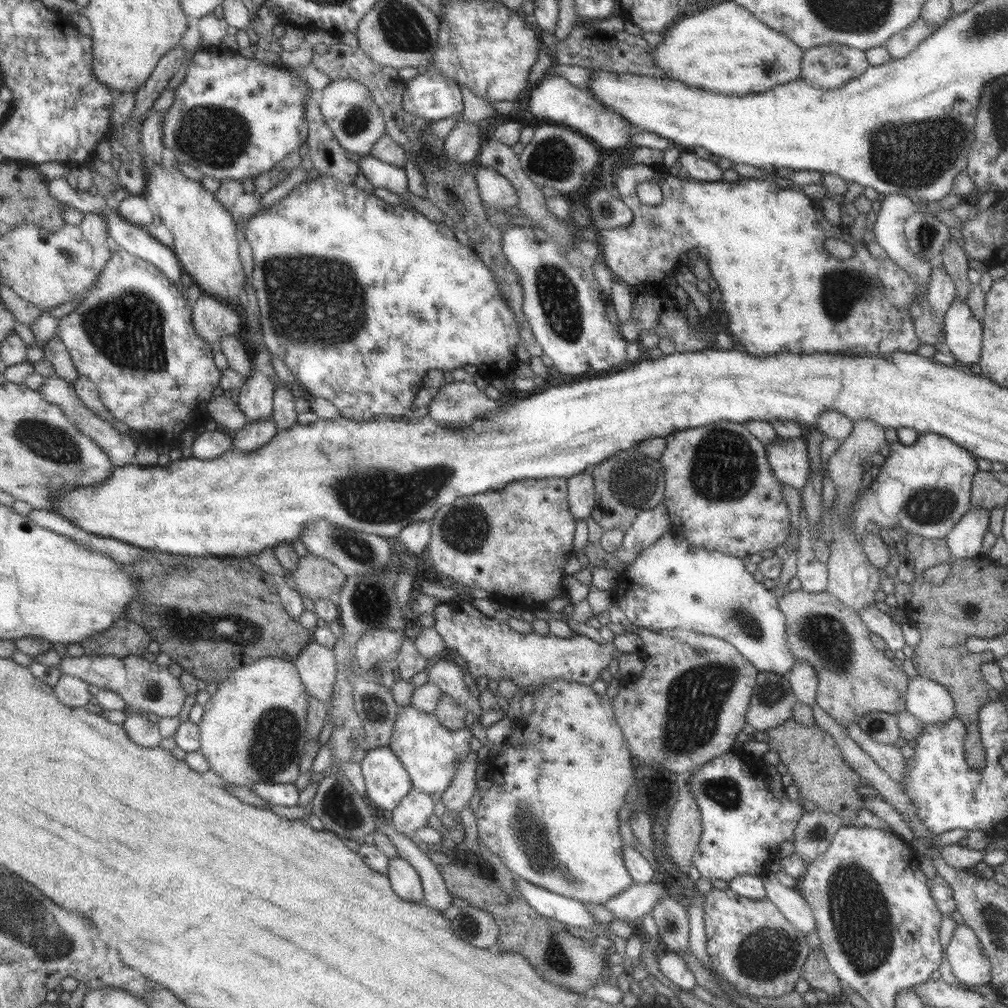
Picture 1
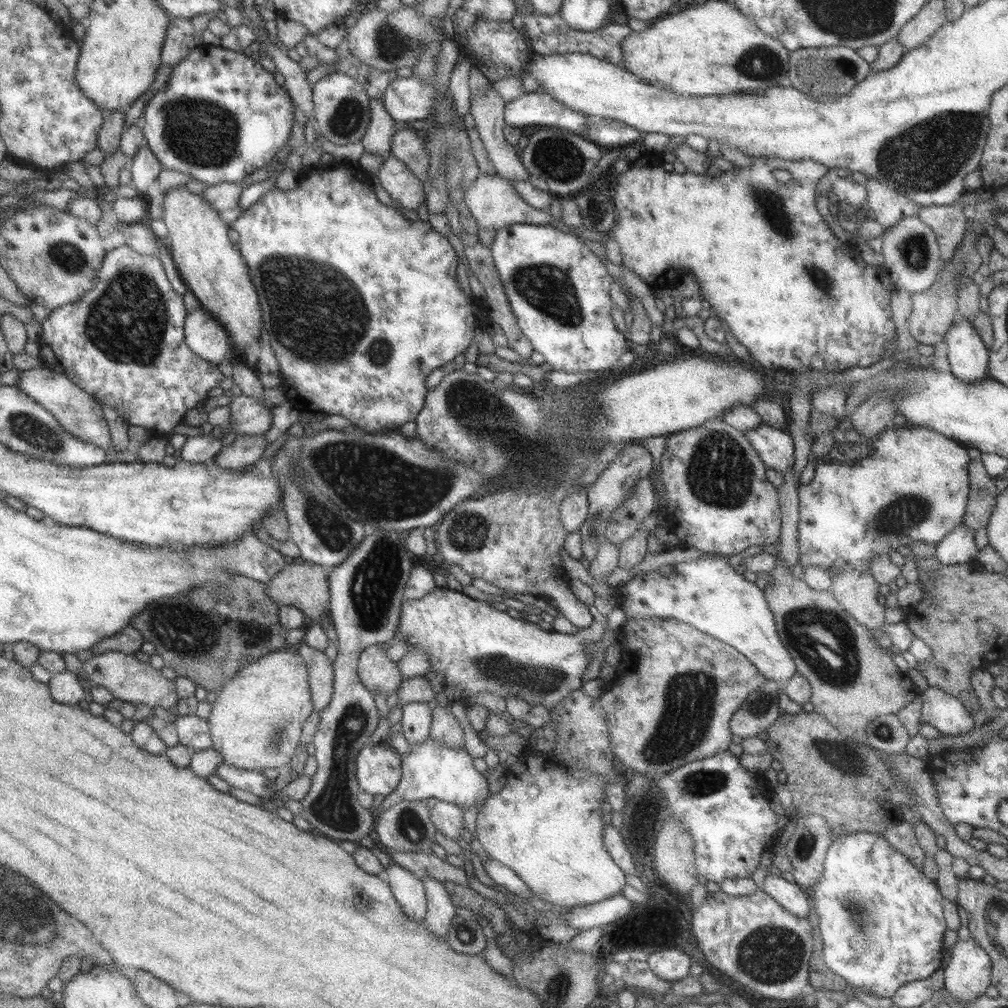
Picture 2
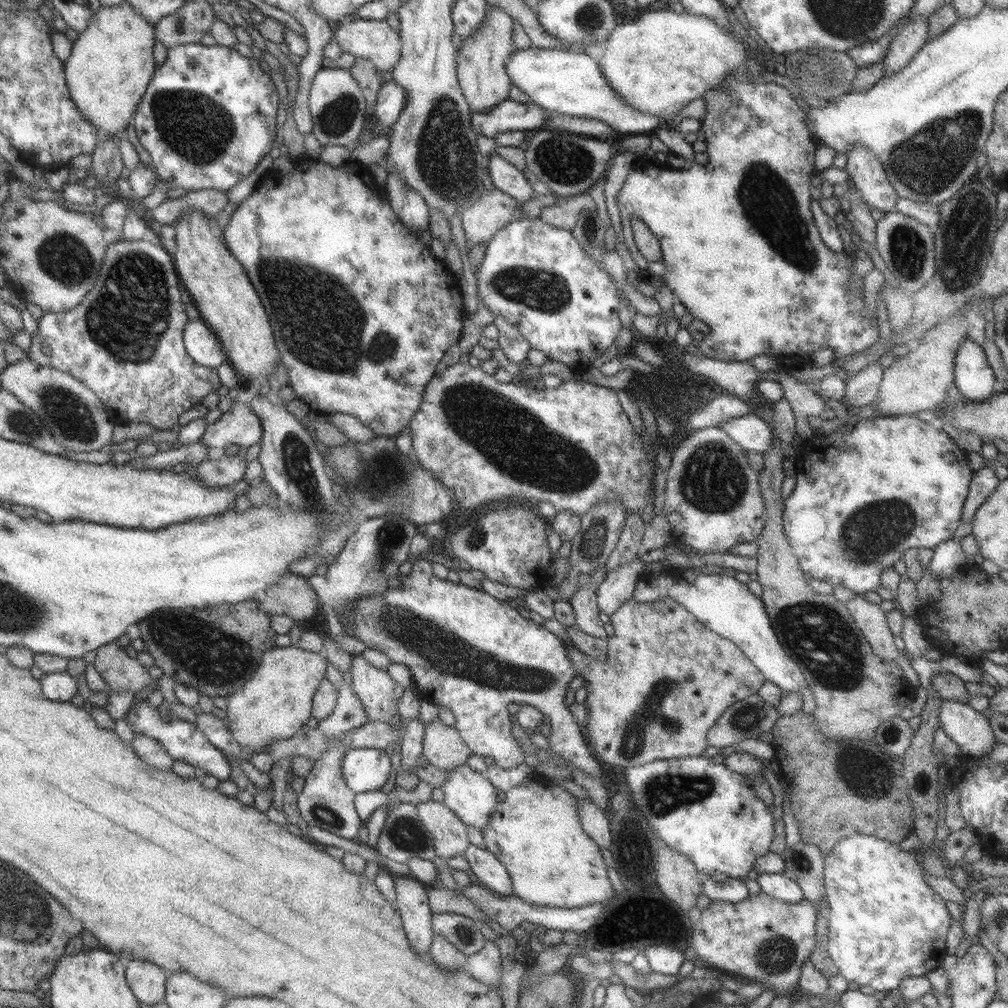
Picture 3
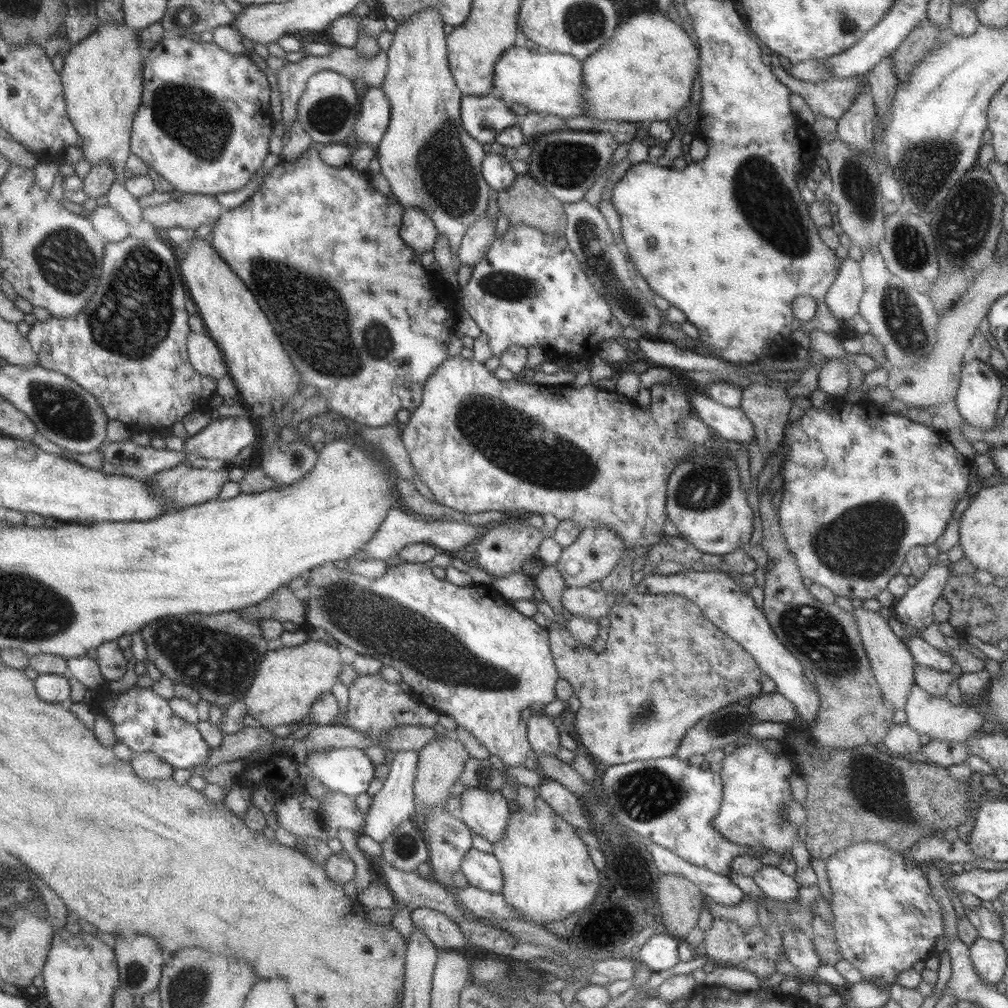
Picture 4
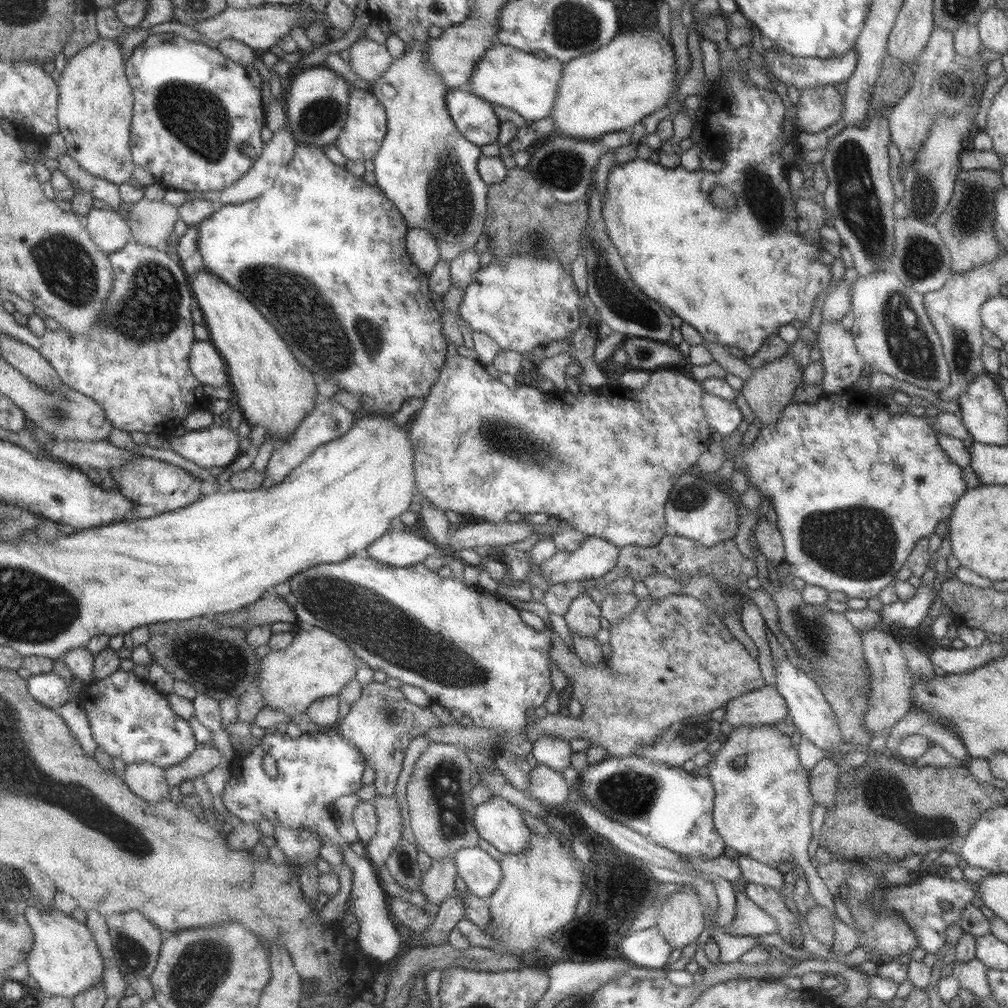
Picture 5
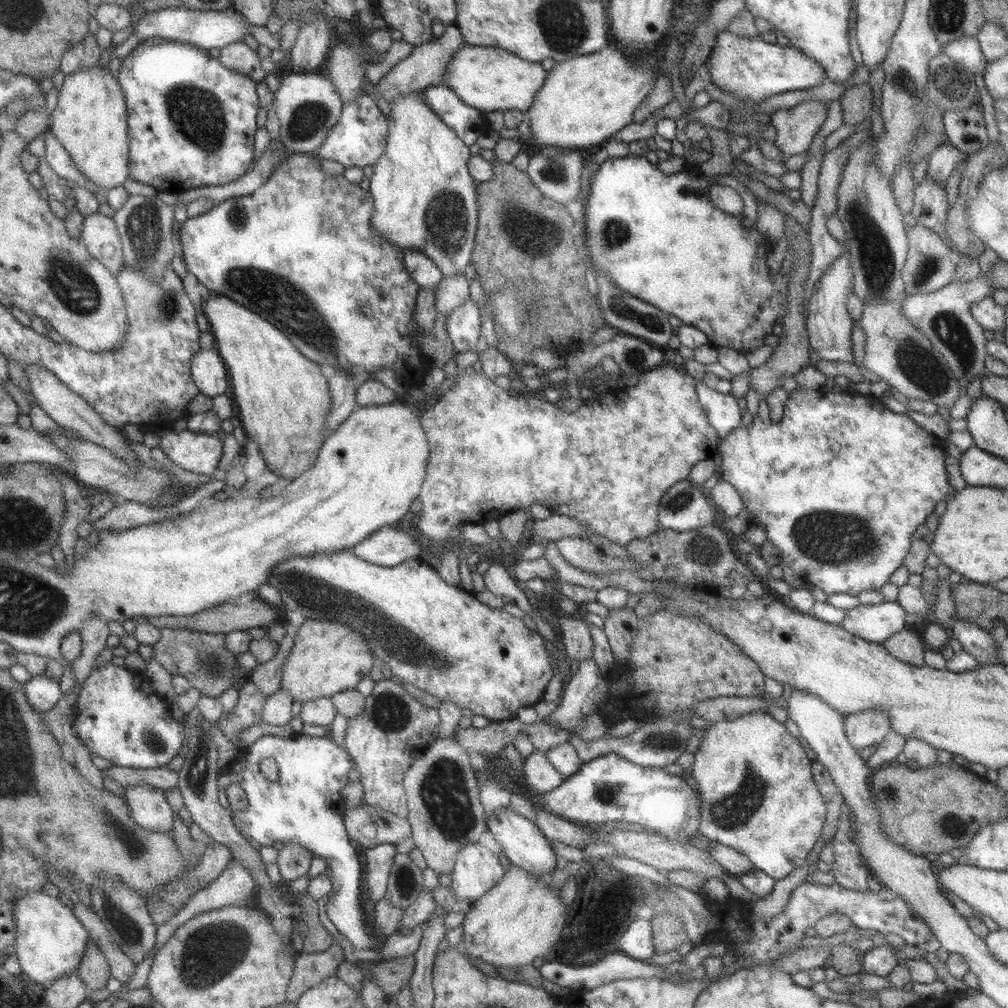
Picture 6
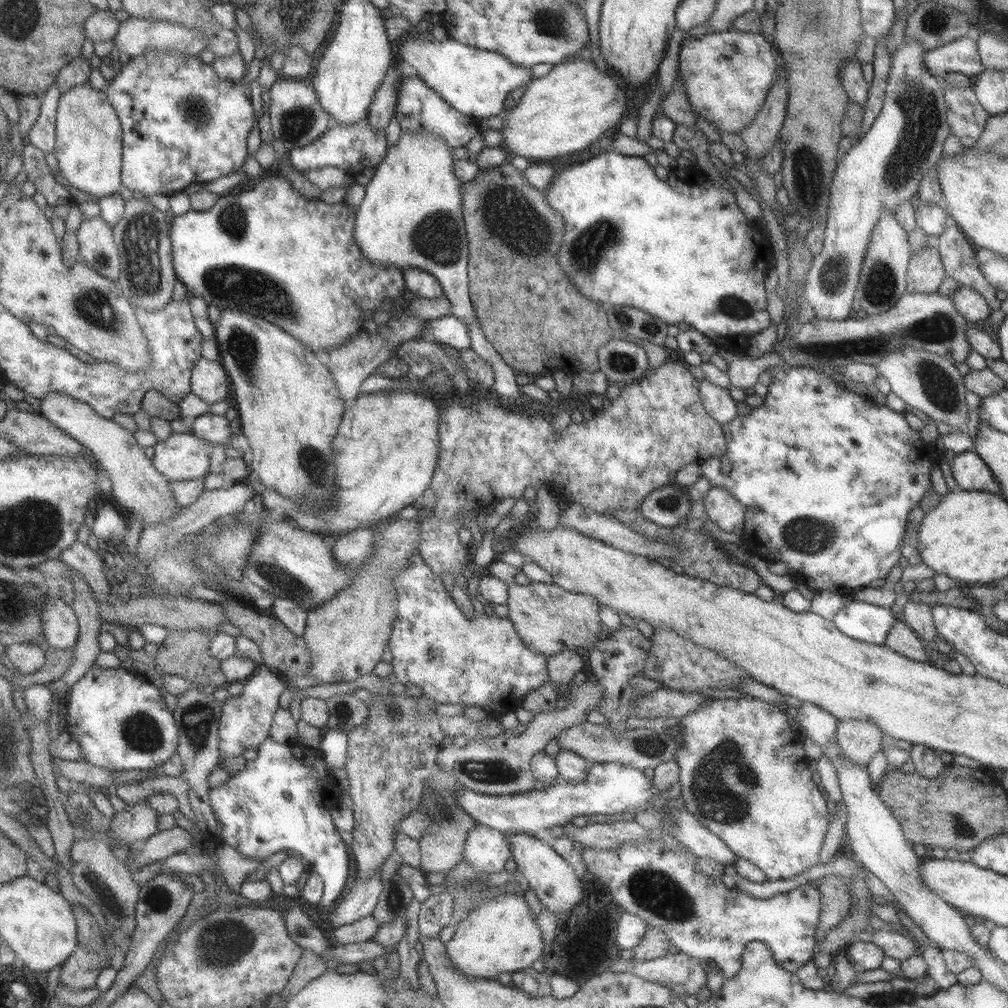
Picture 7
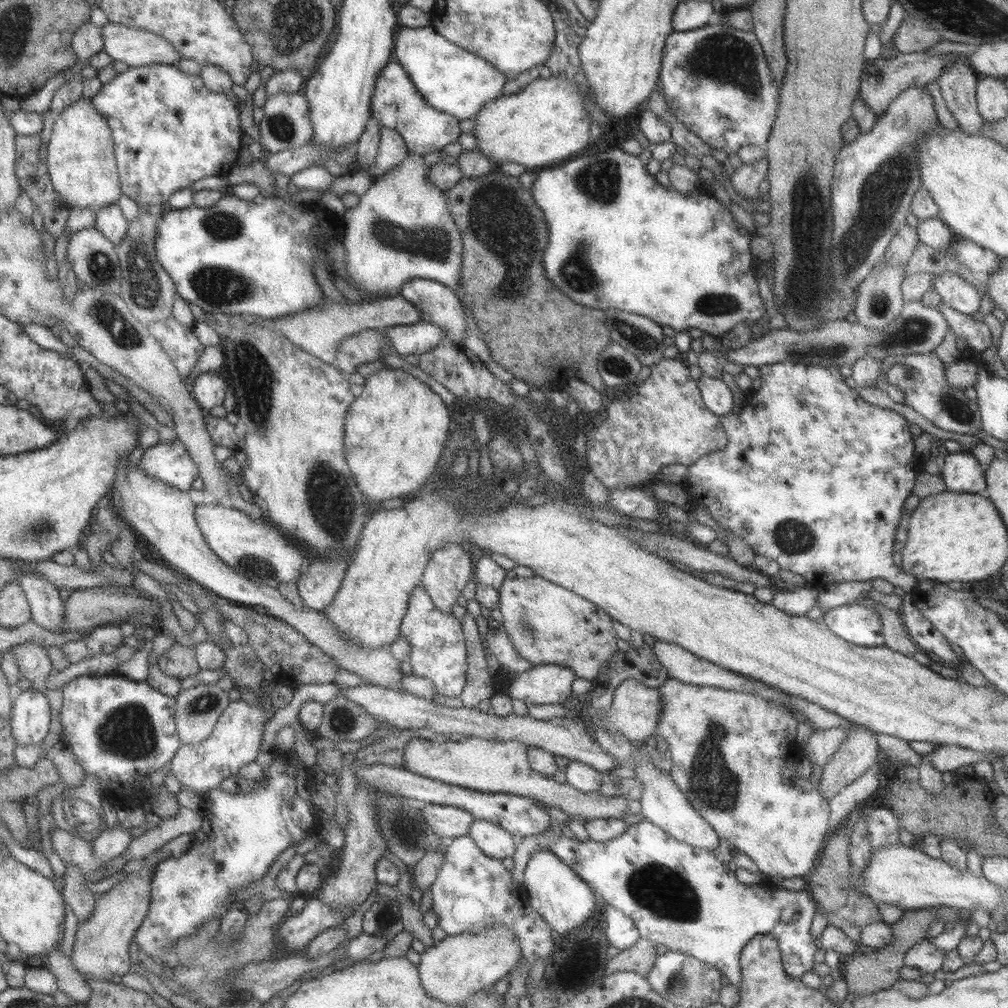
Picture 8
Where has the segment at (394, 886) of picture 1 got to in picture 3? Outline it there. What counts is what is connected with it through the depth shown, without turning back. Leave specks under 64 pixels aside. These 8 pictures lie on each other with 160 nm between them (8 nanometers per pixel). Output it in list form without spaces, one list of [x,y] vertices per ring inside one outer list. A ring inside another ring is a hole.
[[[394,875],[395,886],[394,908],[400,914],[406,939],[413,953],[428,953],[432,941],[431,912],[427,903],[428,887],[412,876]]]

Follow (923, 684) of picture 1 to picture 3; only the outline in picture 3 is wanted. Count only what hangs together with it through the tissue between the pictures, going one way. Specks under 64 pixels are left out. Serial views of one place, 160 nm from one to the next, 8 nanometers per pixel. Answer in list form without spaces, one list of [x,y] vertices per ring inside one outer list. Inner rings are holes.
[[[942,699],[938,708],[939,728],[959,745],[963,755],[978,758],[998,743],[988,718],[968,703]]]

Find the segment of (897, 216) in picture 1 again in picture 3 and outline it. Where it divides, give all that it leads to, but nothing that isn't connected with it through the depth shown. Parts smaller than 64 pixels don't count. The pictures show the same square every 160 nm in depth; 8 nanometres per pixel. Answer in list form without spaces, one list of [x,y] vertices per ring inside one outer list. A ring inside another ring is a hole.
[[[855,145],[844,155],[844,169],[865,204],[870,208],[878,208],[883,213],[893,211],[898,194],[887,180],[877,157],[865,145]]]

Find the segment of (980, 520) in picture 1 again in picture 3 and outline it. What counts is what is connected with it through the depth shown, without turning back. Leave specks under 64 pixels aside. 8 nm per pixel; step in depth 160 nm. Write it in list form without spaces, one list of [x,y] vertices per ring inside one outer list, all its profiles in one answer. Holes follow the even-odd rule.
[[[949,538],[933,548],[933,556],[929,560],[928,568],[938,579],[953,576],[965,567],[965,557],[959,539]]]

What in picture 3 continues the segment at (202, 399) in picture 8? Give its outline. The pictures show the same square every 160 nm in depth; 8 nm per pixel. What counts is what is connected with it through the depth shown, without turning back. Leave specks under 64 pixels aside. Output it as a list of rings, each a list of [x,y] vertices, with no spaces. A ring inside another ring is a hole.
[[[199,317],[185,323],[183,344],[189,358],[205,369],[216,370],[222,363],[227,362],[221,343]]]

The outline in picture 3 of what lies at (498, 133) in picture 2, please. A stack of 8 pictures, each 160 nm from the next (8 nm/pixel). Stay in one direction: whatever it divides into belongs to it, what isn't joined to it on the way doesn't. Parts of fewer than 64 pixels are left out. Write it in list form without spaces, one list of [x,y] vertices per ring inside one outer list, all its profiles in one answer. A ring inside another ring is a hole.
[[[489,5],[483,20],[471,34],[460,42],[456,49],[456,77],[462,95],[473,111],[484,111],[507,99],[512,82],[505,72],[504,63],[514,51],[513,20],[501,8]]]

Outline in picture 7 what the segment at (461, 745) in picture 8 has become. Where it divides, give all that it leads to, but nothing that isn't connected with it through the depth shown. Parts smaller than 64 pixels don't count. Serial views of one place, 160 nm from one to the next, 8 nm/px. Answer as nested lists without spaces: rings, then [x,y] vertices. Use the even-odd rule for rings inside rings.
[[[588,674],[581,684],[567,694],[571,703],[563,709],[553,709],[547,713],[535,713],[533,718],[518,731],[504,731],[493,737],[477,736],[468,739],[463,747],[440,747],[435,762],[440,772],[454,776],[460,786],[481,794],[504,795],[530,791],[534,788],[535,778],[530,769],[530,758],[536,752],[543,751],[557,731],[585,721],[588,710],[596,710],[602,697],[602,688],[596,683],[594,676]]]

